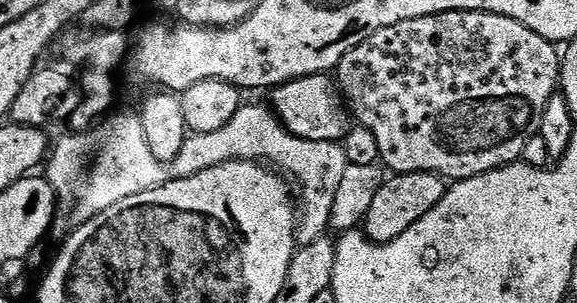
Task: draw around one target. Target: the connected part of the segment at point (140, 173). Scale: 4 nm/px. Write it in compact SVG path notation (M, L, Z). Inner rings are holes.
M139 115L116 116L113 120L107 120L105 119L99 125L100 129L97 127L95 130L80 130L72 134L76 136L64 136L57 144L55 141L46 160L47 183L56 191L59 211L62 216L64 212L65 218L72 223L72 226L87 224L110 206L114 206L126 198L134 198L134 194L142 194L152 188L161 188L170 179L169 169L160 164L158 158L154 158L154 154L150 154L150 146L146 146Z

